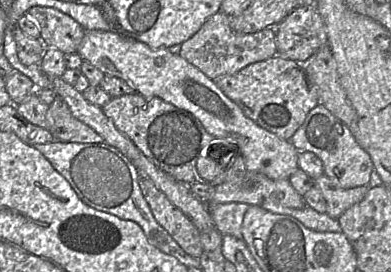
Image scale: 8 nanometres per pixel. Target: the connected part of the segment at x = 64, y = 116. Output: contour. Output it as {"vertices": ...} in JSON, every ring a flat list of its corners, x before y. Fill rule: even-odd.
{"vertices":[[56,96,47,110,49,131,54,141,71,143,100,143,104,139,91,127,76,119,67,103]]}

